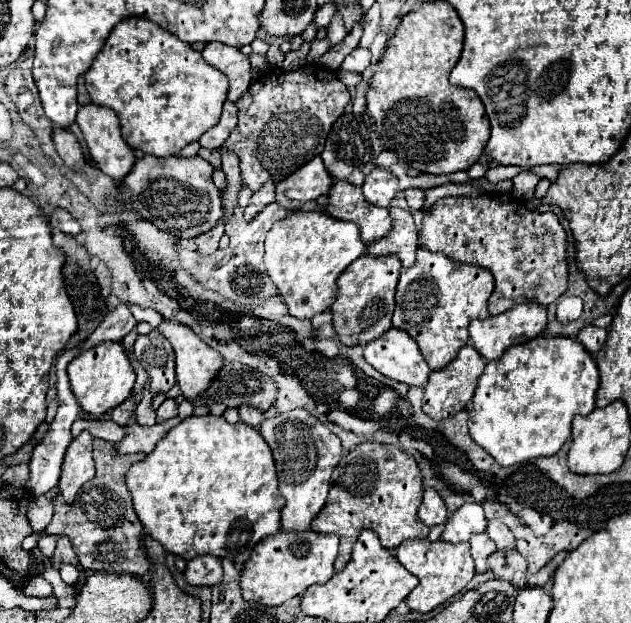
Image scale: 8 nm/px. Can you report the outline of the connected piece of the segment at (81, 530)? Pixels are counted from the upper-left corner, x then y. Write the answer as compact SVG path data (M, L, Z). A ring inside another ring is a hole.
M95 438L93 458L97 464L95 478L81 488L73 504L65 504L61 496L53 498L53 520L41 534L65 534L85 570L131 574L141 578L151 570L151 560L143 544L145 530L133 510L131 494L125 486L125 474L135 462L143 460L145 454L119 454L115 444Z

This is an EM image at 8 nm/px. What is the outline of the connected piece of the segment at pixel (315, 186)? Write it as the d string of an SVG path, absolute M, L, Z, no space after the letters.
M321 156L309 160L305 168L299 168L289 176L289 180L281 180L277 186L277 204L283 208L297 210L303 202L317 200L321 194L327 194L331 188L331 176L323 166Z

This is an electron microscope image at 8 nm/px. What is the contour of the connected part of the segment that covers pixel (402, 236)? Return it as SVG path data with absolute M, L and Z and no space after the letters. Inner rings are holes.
M389 208L393 228L391 232L377 242L375 246L381 248L379 254L397 254L405 268L415 264L415 250L417 250L417 226L413 216L405 208Z

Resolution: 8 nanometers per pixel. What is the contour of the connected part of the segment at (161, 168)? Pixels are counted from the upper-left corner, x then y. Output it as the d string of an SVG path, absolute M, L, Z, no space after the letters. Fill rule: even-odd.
M145 156L135 162L133 170L129 172L129 176L125 176L123 184L125 188L131 190L133 208L145 220L157 224L161 230L171 232L179 238L193 238L197 234L203 234L207 230L205 224L207 220L211 230L223 218L221 192L213 184L213 166L199 156L193 158ZM173 200L177 200L177 204ZM163 216L167 218L163 220Z

